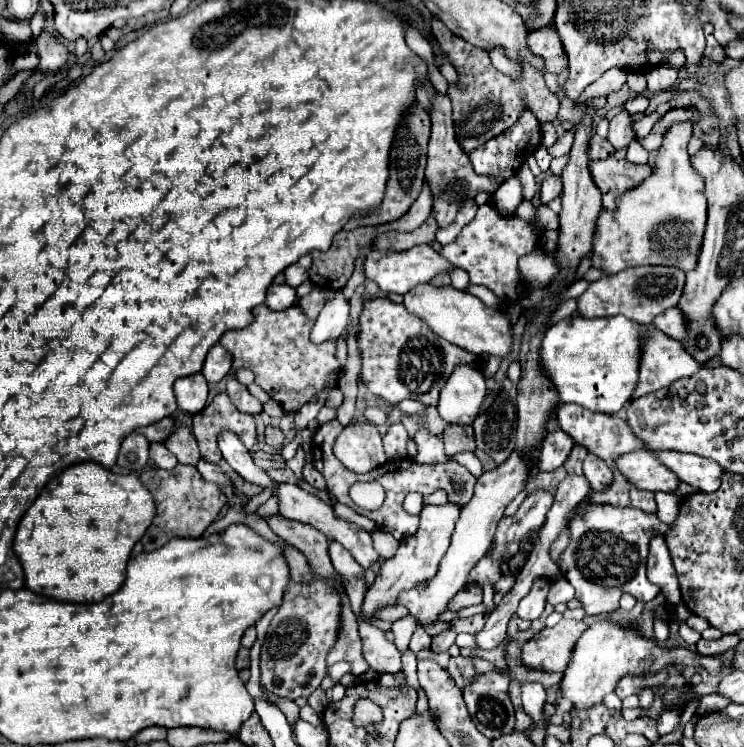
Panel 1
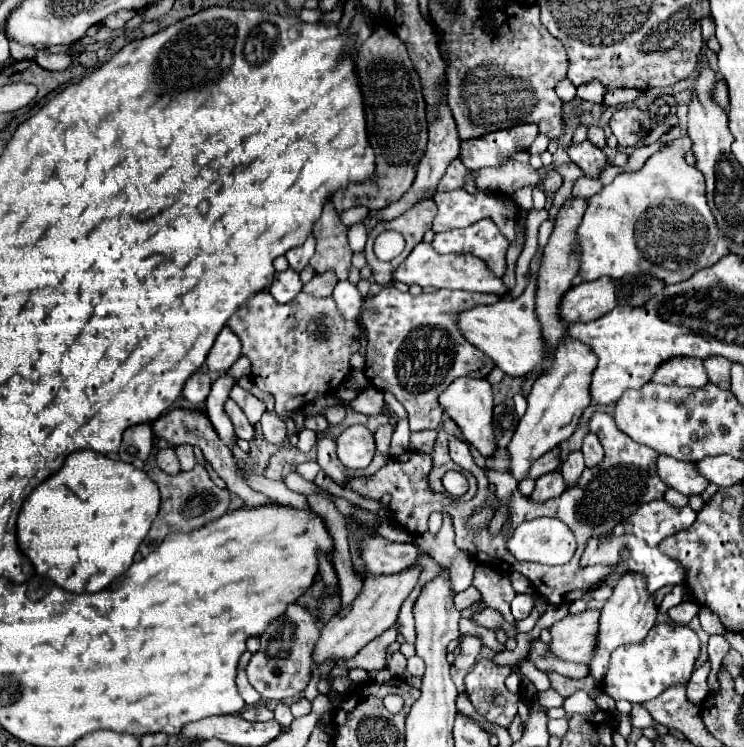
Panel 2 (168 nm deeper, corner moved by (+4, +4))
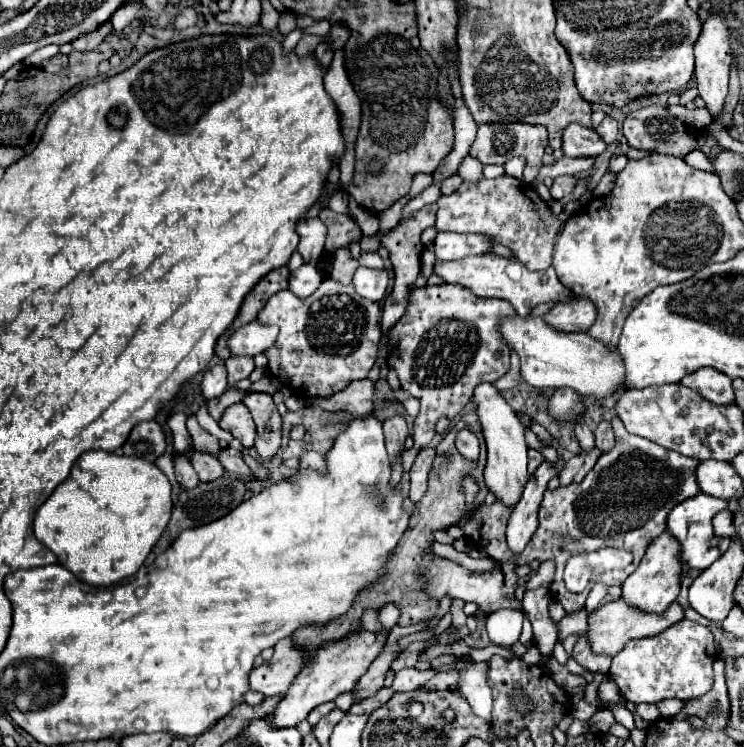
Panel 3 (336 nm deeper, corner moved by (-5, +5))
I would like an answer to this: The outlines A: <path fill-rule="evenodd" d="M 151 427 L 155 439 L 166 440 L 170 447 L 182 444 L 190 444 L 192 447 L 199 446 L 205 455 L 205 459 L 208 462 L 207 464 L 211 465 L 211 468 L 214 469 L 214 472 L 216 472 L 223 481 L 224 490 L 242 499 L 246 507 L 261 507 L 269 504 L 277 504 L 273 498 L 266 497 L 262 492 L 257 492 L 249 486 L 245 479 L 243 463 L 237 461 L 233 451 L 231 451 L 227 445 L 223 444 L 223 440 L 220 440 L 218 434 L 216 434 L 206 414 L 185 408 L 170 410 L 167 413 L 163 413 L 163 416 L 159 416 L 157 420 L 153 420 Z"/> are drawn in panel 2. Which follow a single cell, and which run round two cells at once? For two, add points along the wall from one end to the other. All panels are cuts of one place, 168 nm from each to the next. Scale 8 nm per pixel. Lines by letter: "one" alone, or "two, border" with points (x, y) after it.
A: one

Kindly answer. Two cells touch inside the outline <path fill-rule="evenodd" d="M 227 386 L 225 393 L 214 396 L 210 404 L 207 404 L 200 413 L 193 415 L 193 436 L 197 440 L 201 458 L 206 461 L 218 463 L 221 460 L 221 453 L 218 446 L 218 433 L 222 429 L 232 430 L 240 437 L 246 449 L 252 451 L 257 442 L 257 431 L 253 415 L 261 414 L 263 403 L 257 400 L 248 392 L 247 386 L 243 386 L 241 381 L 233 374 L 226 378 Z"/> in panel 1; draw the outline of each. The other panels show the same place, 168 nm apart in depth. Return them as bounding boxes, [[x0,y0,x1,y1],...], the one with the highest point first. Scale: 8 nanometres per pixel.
[[225,374,263,415],[192,393,257,463]]

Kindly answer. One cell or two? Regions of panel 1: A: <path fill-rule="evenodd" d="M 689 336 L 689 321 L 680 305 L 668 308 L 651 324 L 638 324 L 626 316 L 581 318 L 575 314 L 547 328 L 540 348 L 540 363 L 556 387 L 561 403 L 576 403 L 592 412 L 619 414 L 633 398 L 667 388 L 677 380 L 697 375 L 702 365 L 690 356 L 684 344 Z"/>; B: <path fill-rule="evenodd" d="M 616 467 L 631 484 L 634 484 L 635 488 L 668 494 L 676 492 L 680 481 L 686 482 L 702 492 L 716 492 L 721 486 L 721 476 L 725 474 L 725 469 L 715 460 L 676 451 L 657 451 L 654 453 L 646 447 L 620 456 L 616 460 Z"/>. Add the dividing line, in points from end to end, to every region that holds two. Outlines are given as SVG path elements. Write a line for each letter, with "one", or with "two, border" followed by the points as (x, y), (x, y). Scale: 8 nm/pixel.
A: two, border (682, 345), (653, 328), (647, 334), (633, 397)
B: two, border (656, 453), (655, 455), (680, 480)

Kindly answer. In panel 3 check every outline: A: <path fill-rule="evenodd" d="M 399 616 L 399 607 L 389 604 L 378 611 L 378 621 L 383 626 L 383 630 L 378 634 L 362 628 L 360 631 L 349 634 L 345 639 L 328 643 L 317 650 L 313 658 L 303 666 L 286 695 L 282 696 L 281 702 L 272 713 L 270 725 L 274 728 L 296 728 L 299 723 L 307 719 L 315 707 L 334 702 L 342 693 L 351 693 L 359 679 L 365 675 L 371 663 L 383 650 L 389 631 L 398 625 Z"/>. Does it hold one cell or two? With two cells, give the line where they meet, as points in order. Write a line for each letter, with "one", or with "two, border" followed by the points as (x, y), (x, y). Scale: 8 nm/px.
A: one

